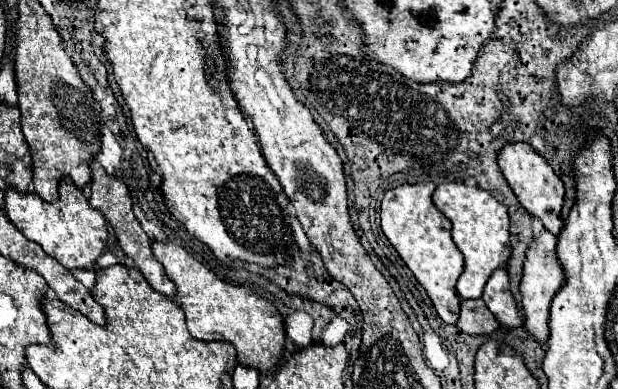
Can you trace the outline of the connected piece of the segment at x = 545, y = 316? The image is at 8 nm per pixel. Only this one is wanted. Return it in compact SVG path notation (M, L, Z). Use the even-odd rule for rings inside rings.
M547 229L541 231L539 237L533 237L533 241L527 247L525 253L525 265L523 265L523 279L521 279L521 295L523 295L523 311L525 311L525 327L527 331L539 341L539 345L545 345L549 339L549 307L551 299L557 293L557 289L565 283L563 269L555 255L557 237L549 233Z

